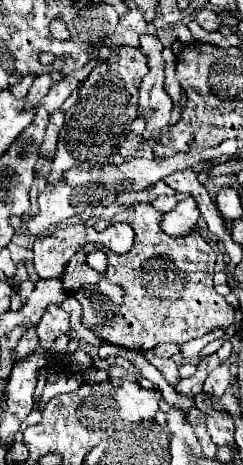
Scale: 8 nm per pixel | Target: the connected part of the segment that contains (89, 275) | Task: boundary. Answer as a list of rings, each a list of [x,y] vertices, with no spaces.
[[[84,247],[84,251],[78,251],[70,259],[70,263],[68,263],[68,267],[66,267],[64,275],[62,275],[64,287],[66,287],[66,291],[70,295],[72,295],[72,291],[76,287],[82,287],[82,285],[88,285],[88,283],[96,283],[98,281],[98,273],[94,273],[94,269],[90,269],[88,263],[86,263],[88,249],[92,249],[92,247]]]

